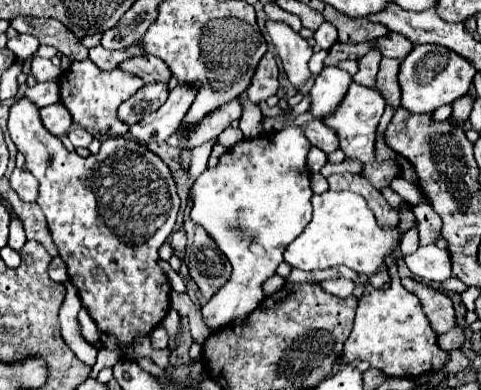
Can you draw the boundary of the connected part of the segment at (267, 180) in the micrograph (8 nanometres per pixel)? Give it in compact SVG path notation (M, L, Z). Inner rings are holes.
M285 127L281 131L267 133L255 139L237 141L227 153L219 157L217 167L207 169L193 183L193 209L191 219L205 227L205 231L215 239L219 249L231 261L233 273L231 279L213 295L213 299L203 307L203 319L209 329L227 325L233 317L247 317L263 301L263 281L275 275L277 265L283 261L285 247L303 231L311 221L311 187L309 187L309 169L307 153L311 145L303 135L301 127Z

